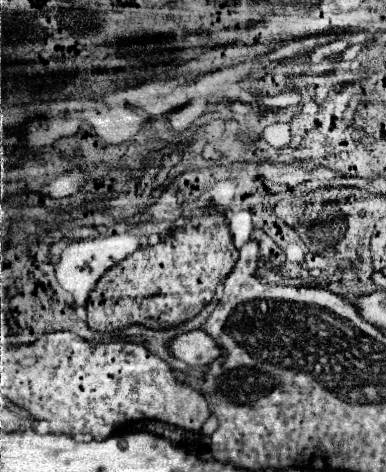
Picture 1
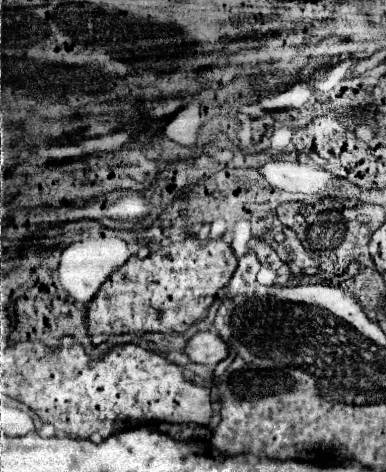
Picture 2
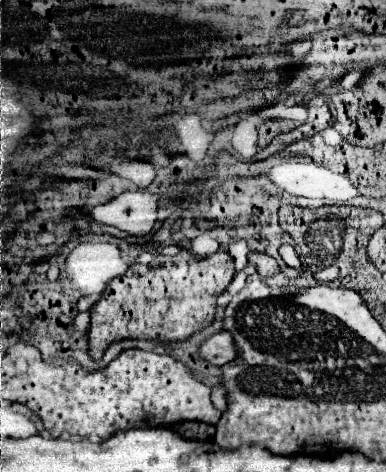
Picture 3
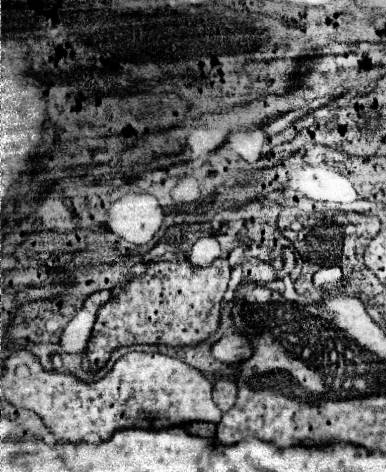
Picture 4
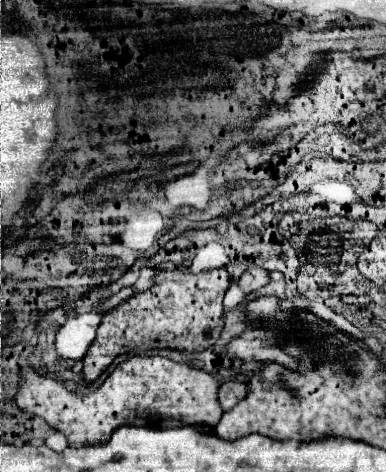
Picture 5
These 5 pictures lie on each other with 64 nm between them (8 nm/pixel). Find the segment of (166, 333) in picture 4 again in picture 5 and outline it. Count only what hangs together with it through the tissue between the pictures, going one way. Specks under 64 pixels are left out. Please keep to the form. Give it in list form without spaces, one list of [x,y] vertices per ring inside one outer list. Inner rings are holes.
[[[226,266],[212,272],[192,274],[186,268],[156,270],[152,288],[136,292],[120,306],[108,310],[96,332],[96,340],[88,354],[84,356],[84,378],[88,382],[96,380],[118,354],[132,350],[152,350],[152,348],[176,348],[198,352],[210,348],[222,332],[224,312],[222,296],[230,284],[230,274]]]

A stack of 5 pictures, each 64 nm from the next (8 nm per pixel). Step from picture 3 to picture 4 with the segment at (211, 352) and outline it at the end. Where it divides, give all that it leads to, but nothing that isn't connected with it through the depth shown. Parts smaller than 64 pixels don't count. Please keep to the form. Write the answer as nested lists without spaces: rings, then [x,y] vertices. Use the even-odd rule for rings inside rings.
[[[238,332],[226,334],[224,338],[220,338],[218,342],[212,344],[212,356],[220,362],[242,362],[246,358],[250,358],[252,348],[244,342],[244,338]]]

